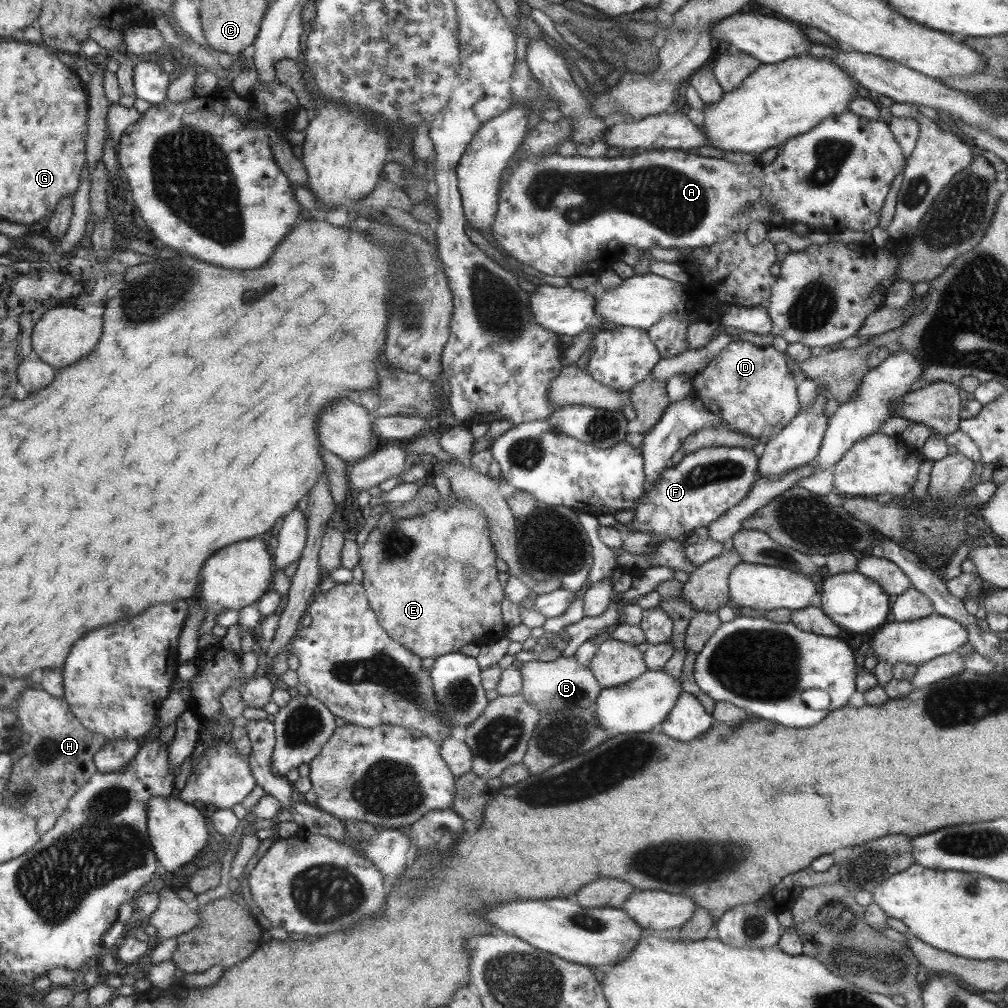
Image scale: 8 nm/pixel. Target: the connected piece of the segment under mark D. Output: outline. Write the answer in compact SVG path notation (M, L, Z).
M739 339L729 342L703 370L698 371L691 378L691 394L699 400L707 412L721 418L729 429L736 433L746 433L753 439L760 437L765 441L789 425L801 410L797 396L795 396L795 380L787 371L785 362L783 353L771 345L757 346Z

